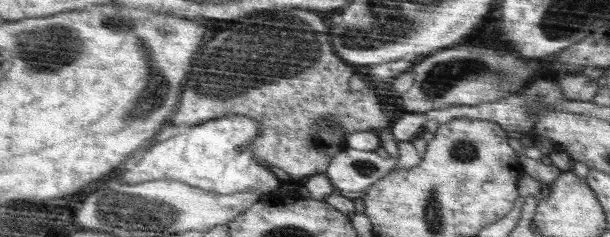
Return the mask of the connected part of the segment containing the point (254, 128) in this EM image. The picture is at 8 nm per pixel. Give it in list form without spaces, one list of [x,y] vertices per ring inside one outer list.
[[[243,115],[215,117],[213,120],[197,123],[197,126],[191,126],[188,132],[153,146],[139,160],[139,164],[135,164],[121,176],[121,181],[137,184],[159,179],[175,179],[219,194],[261,190],[269,196],[269,190],[275,190],[279,186],[279,180],[271,170],[257,162],[253,151],[249,149],[251,140],[255,140],[259,134],[259,121]]]

